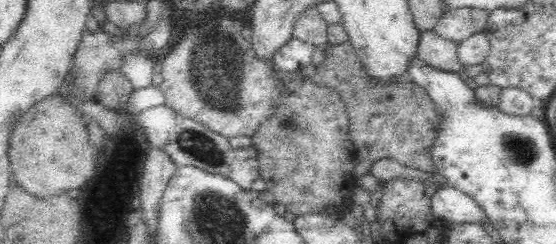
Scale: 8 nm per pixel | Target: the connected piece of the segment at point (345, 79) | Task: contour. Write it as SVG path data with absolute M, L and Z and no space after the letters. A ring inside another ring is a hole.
M350 41L331 45L324 60L316 66L313 78L318 84L329 84L331 88L341 94L346 103L349 114L349 136L356 147L356 164L353 168L355 179L368 174L370 166L380 158L392 158L412 168L433 172L434 165L430 158L430 148L438 132L438 116L436 116L433 100L422 86L412 82L407 75L402 75L396 84L387 87L374 85L368 74L364 73L362 63Z

